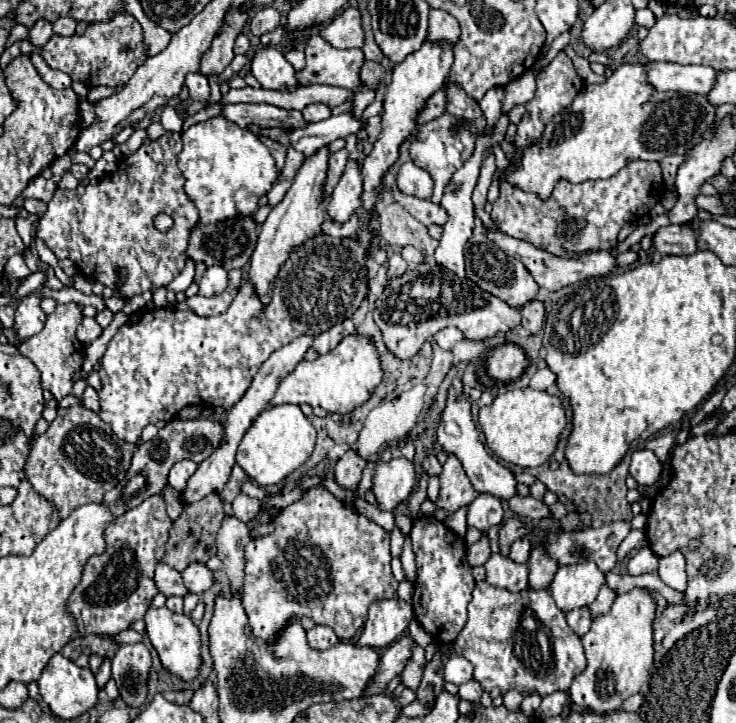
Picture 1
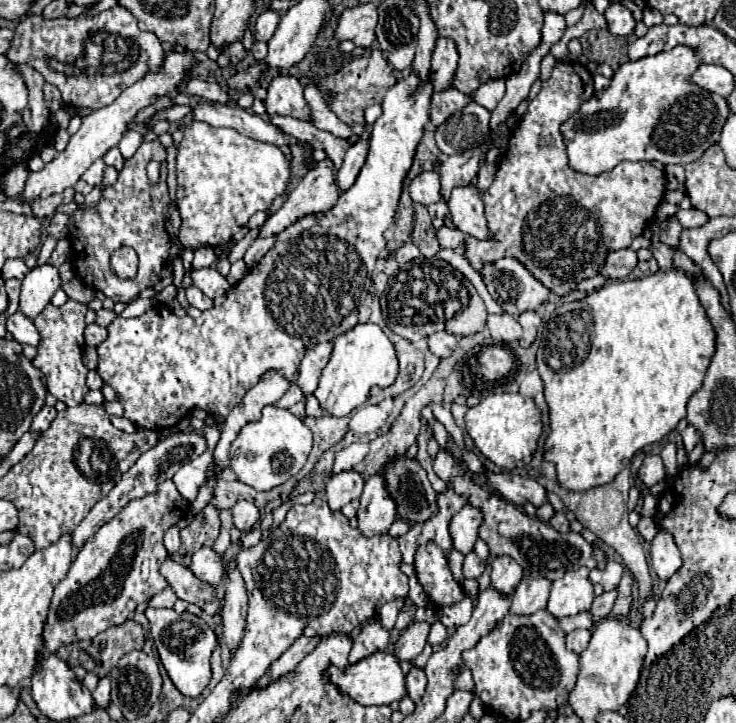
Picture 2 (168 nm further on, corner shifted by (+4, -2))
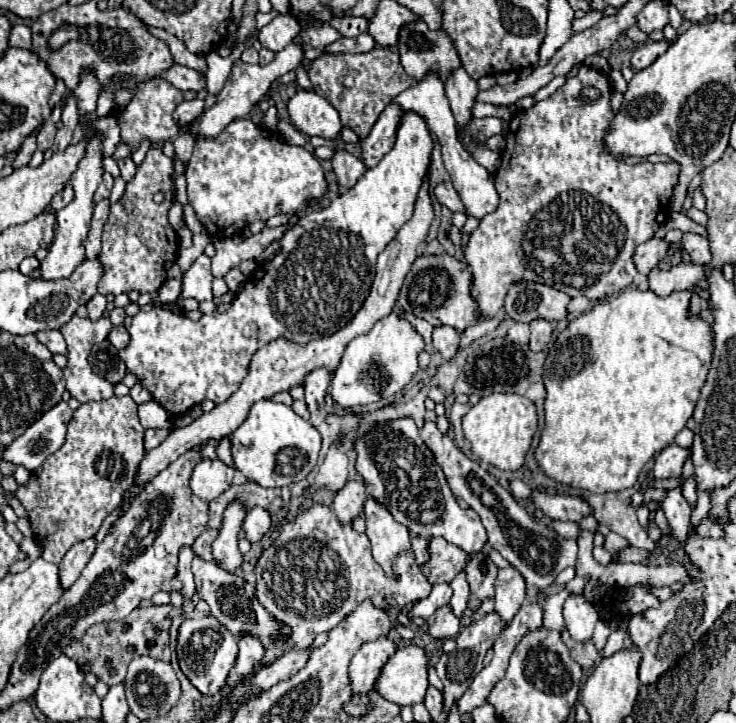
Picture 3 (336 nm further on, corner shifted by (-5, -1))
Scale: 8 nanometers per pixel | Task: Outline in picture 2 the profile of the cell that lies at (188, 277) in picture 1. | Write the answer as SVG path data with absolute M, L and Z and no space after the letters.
M192 121L184 129L184 139L180 141L176 161L178 161L178 207L182 215L180 241L184 247L192 251L204 245L216 247L218 243L228 241L248 223L248 219L256 211L266 211L272 205L272 201L286 191L290 181L290 165L278 147L244 137L230 127L212 127L200 121Z

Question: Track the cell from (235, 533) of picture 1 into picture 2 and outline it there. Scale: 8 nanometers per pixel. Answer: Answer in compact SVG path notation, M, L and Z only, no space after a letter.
M230 559L228 583L226 583L226 595L222 607L222 623L224 623L224 641L232 653L238 649L244 635L246 609L248 609L248 597L246 597L244 579L236 567L236 559Z

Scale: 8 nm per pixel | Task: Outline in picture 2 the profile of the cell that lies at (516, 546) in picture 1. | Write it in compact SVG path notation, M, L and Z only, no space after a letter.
M500 555L494 559L492 575L490 575L490 583L494 589L510 595L510 593L514 593L520 579L522 579L522 567L512 557Z

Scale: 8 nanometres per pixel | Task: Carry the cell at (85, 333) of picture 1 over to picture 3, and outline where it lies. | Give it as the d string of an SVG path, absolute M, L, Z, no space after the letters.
M115 326L111 330L111 334L109 334L109 340L111 340L111 344L115 348L119 348L119 350L125 348L129 344L129 332L127 332L127 328L125 326Z

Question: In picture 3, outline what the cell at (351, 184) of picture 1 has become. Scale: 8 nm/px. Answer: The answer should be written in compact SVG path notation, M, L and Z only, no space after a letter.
M391 102L381 112L381 116L375 122L375 126L371 128L369 136L361 142L363 160L365 160L367 168L377 166L377 162L393 148L393 138L397 136L397 122L401 122L401 114L405 114L405 110L401 106L397 106L395 102Z

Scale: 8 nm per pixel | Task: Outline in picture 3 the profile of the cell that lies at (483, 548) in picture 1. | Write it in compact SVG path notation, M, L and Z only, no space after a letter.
M479 552L469 558L469 562L465 566L465 576L467 576L469 588L471 588L471 596L467 602L467 606L471 610L479 608L483 600L493 598L493 584L495 584L497 572L499 572L499 568L491 562L491 558L487 554Z

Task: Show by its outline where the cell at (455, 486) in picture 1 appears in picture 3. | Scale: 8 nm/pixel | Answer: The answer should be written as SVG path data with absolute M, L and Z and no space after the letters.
M431 538L429 552L431 552L431 558L421 568L421 572L427 576L431 584L451 582L465 568L467 554L453 544L447 544L445 538Z

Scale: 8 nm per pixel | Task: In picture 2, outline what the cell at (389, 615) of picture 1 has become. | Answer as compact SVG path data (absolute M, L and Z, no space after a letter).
M380 621L368 623L360 629L360 633L356 633L348 661L356 663L356 661L360 661L376 651L384 651L388 641L390 641L390 633L388 633L388 629L382 627Z

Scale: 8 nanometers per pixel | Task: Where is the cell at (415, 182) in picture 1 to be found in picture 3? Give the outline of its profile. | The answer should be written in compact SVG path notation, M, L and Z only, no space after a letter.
M451 182L439 184L439 186L435 188L435 196L437 196L437 200L439 200L443 206L447 206L449 210L453 210L453 212L465 212L465 206L463 206L463 202L461 202L461 196L457 194L457 190L453 188Z

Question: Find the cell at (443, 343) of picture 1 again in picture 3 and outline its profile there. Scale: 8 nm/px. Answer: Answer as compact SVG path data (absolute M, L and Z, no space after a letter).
M437 326L433 330L433 348L443 360L451 360L459 348L459 334L451 326Z

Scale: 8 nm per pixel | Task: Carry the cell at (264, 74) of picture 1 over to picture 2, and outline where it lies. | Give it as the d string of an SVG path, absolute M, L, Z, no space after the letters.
M276 75L268 83L268 95L266 95L266 111L278 113L278 115L290 115L296 119L310 119L308 117L308 105L302 95L302 85L292 75Z

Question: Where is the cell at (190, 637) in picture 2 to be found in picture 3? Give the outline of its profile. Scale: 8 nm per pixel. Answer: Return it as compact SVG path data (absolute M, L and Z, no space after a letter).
M213 616L189 618L179 628L177 658L183 674L205 696L215 696L227 684L227 676L237 660L237 638Z

